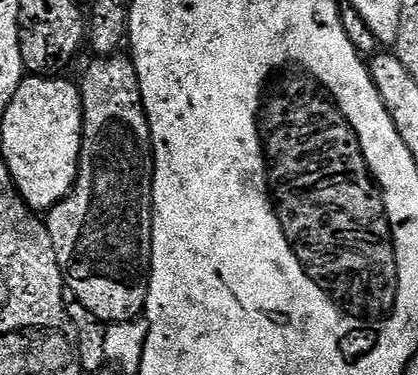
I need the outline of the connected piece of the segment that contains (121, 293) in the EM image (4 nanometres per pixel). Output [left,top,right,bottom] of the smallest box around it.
[46,56,154,324]

